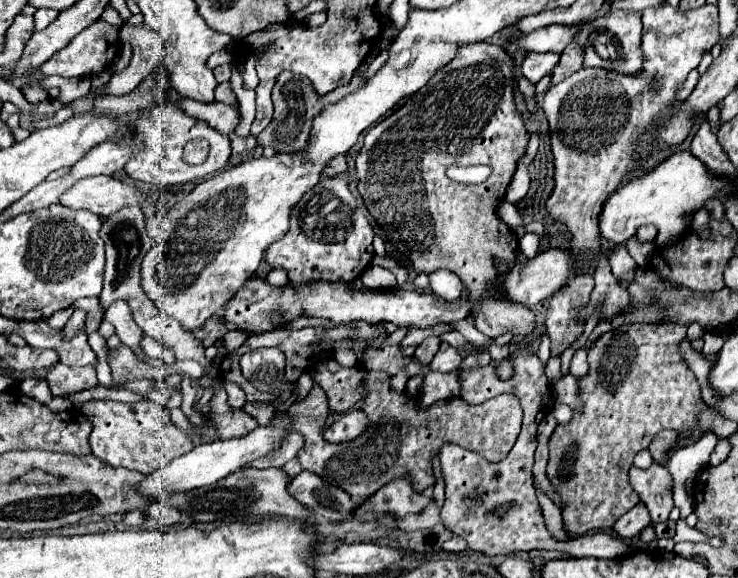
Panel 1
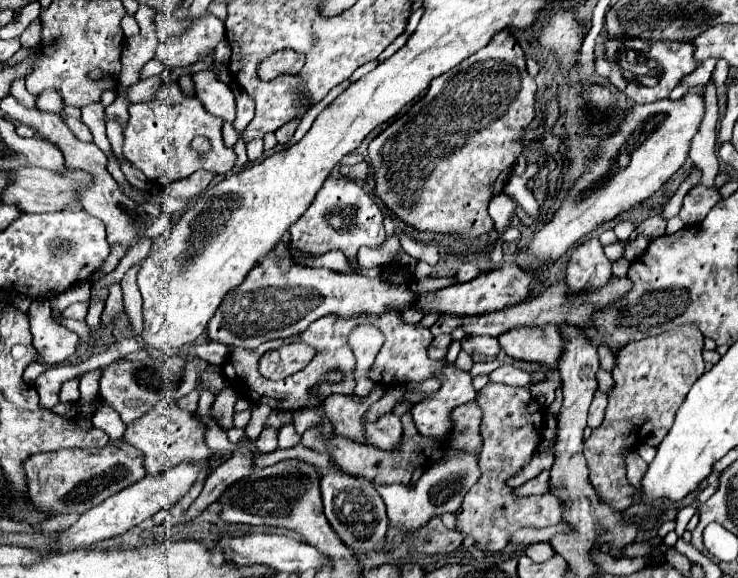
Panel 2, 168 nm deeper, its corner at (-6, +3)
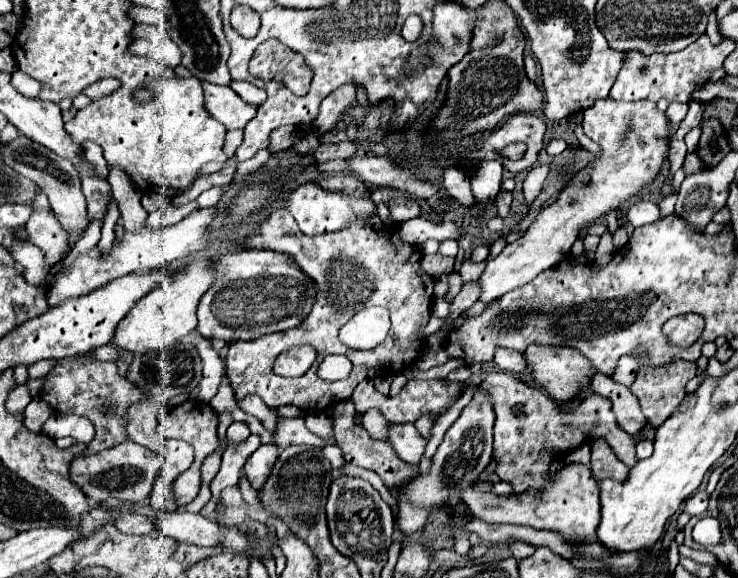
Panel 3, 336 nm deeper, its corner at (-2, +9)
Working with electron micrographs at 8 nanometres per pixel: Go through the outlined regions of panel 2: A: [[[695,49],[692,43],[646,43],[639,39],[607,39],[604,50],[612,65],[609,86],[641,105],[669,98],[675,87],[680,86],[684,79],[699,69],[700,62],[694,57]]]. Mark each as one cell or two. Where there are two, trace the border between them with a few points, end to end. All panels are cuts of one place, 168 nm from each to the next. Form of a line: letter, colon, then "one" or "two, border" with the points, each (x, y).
A: one

